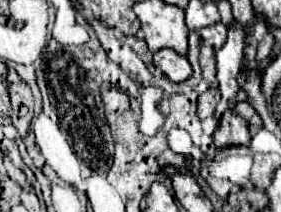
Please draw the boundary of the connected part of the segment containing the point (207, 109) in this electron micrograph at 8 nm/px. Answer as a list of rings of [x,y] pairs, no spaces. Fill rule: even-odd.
[[[209,88],[209,90],[207,90],[205,94],[201,94],[199,100],[197,100],[197,116],[199,116],[201,120],[213,116],[213,114],[215,114],[215,106],[217,106],[217,90]]]

